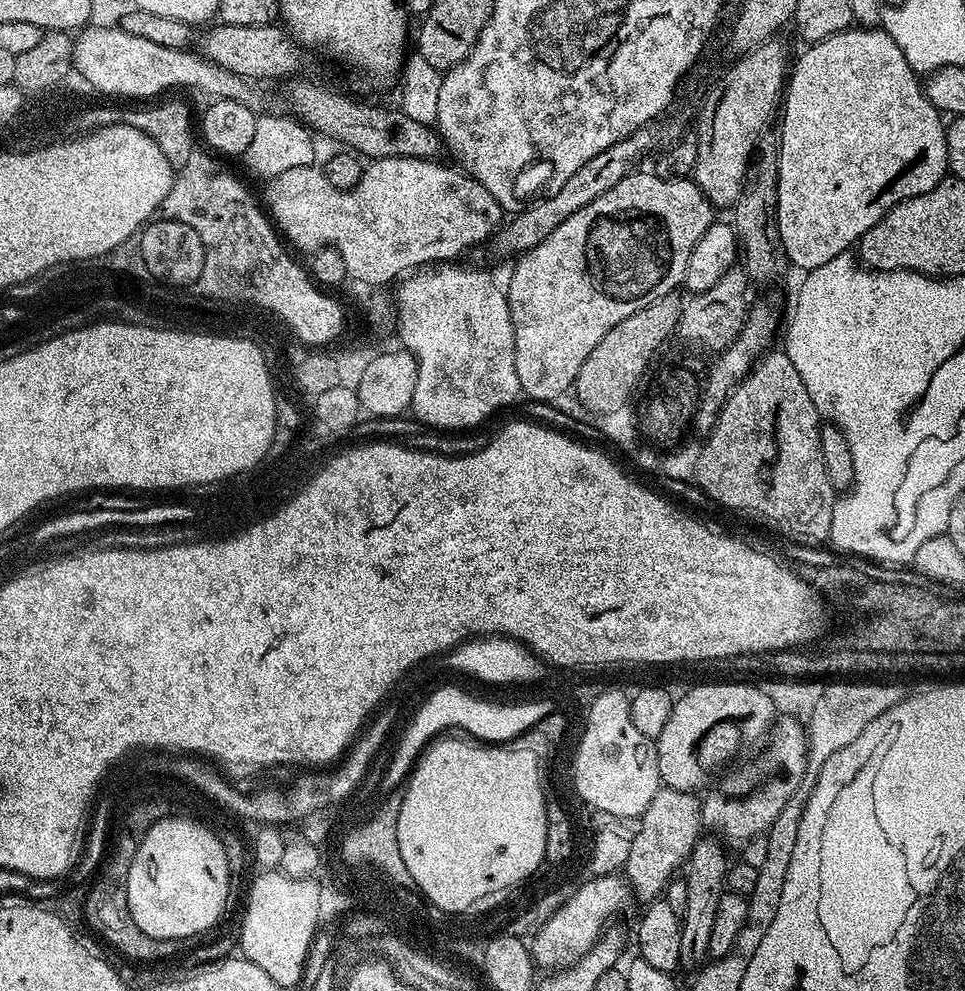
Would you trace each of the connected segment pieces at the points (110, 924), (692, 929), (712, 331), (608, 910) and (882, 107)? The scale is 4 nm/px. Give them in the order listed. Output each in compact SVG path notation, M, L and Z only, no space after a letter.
M121 834L116 840L116 849L107 853L98 875L91 881L92 889L87 889L84 898L83 919L88 919L88 924L113 948L121 952L128 962L148 962L144 960L164 960L167 956L175 954L182 948L179 940L155 940L142 930L134 922L134 918L128 909L128 871L132 865L132 859L136 853L138 840L129 834Z
M701 835L682 869L682 878L686 882L687 897L686 910L680 921L680 929L682 930L681 969L699 969L708 956L710 933L714 930L714 914L718 910L718 902L724 897L725 880L730 867L730 859L728 860L724 851L726 851L725 845L715 835Z
M737 266L726 270L710 290L695 293L692 301L685 303L680 310L680 325L675 332L683 334L689 341L695 341L698 345L707 345L713 348L717 354L724 351L739 338L744 331L744 325L748 322L750 311L750 299L748 300L748 288L750 281L743 267Z
M620 874L597 876L593 880L585 879L582 884L581 888L576 893L573 891L567 902L536 931L536 935L531 937L530 951L537 969L563 970L576 960L581 960L604 935L609 927L608 919L626 911L632 900L634 901L634 893L627 879Z
M853 26L845 32L834 34L817 44L809 44L803 49L805 52L800 57L795 57L790 68L790 75L786 80L786 91L782 96L782 112L784 117L778 127L780 142L780 157L778 158L778 234L782 238L784 253L788 256L788 263L793 269L804 268L811 270L830 262L830 258L838 258L838 254L849 251L853 246L859 245L860 239L870 230L890 209L898 206L903 200L914 198L918 194L926 194L938 186L938 182L949 175L948 166L948 134L946 120L924 92L921 77L906 62L906 54L890 38L883 27L862 28Z

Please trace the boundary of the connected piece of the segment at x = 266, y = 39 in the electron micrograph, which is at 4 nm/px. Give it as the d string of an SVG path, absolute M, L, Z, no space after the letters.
M220 22L217 25L217 28L209 30L204 45L198 48L199 55L205 60L214 62L224 70L230 70L239 76L246 76L253 82L280 79L283 81L299 73L296 71L300 68L301 47L283 27L275 23L262 26L234 26Z

